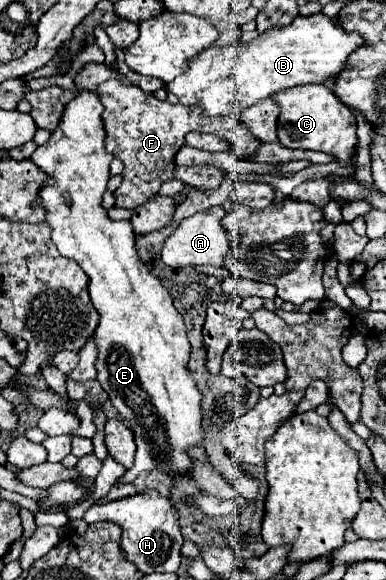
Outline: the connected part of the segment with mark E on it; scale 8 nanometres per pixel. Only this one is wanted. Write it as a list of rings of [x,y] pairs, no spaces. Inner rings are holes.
[[[82,92],[74,100],[66,104],[62,120],[58,128],[52,132],[48,144],[40,146],[32,154],[32,162],[48,174],[46,186],[40,190],[40,198],[46,206],[46,224],[52,228],[52,240],[60,254],[76,260],[80,268],[88,274],[90,284],[90,300],[100,314],[98,328],[94,332],[98,344],[98,382],[108,392],[110,402],[126,418],[128,426],[136,438],[136,460],[130,470],[120,478],[120,482],[132,482],[136,474],[144,470],[162,470],[172,476],[172,502],[184,502],[184,496],[194,496],[200,490],[188,476],[188,454],[186,448],[196,446],[204,440],[204,432],[200,428],[200,390],[192,380],[186,362],[190,356],[190,344],[186,338],[186,326],[182,316],[172,304],[172,298],[166,288],[162,288],[160,280],[140,264],[134,246],[134,230],[130,222],[112,222],[106,216],[106,210],[100,206],[102,194],[106,192],[106,184],[110,178],[110,162],[114,156],[104,152],[104,124],[102,124],[102,104],[94,92]],[[64,192],[70,194],[72,204],[66,206]]]

